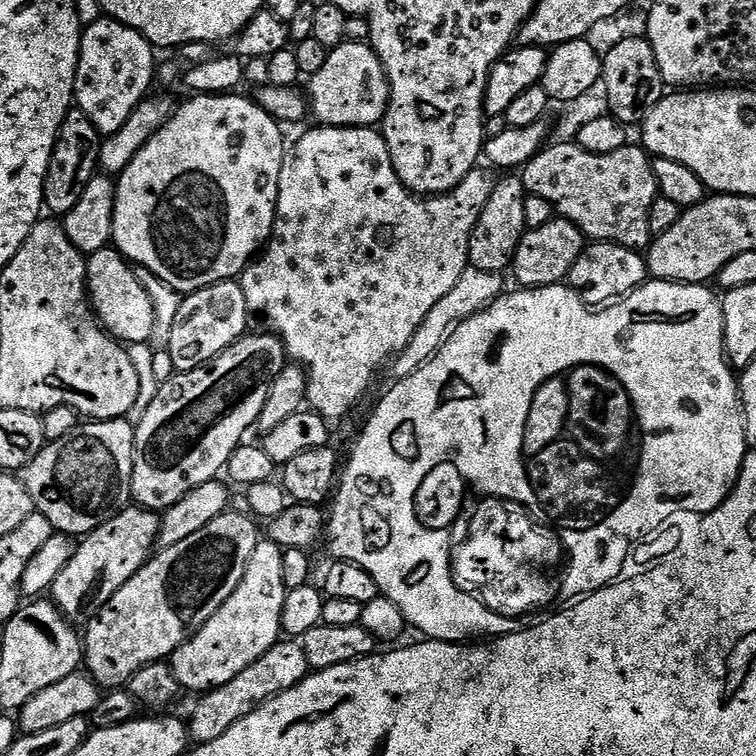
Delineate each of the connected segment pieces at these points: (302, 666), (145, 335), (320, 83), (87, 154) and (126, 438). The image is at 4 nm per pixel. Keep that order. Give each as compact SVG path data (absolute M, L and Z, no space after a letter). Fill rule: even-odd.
M281 638L276 641L258 662L246 666L242 674L238 674L230 682L213 688L212 691L203 693L200 700L192 708L192 717L187 717L188 738L193 745L214 742L214 738L222 738L234 722L246 718L255 708L266 703L272 697L298 686L310 675L310 669L306 662L303 643L296 638Z
M109 246L91 253L87 257L87 290L90 303L103 327L115 339L125 345L147 345L155 326L155 312L150 294L138 282L133 272L133 265L125 260L122 253Z
M345 42L331 49L326 58L326 63L322 65L322 70L318 70L318 74L311 76L307 84L306 92L310 97L310 112L313 117L316 115L315 123L320 126L370 128L383 121L388 109L388 99L390 98L388 75L378 58L378 54L368 42Z
M73 107L62 122L60 137L56 139L44 179L44 208L52 211L53 217L62 218L67 212L74 210L74 206L78 206L78 198L82 198L86 186L97 175L101 143L99 130L86 118L81 108Z
M121 418L118 420L98 420L85 423L85 428L84 425L77 427L71 436L45 443L44 449L22 469L22 479L26 490L30 490L30 498L34 498L36 511L42 513L42 515L52 523L53 529L55 529L57 533L73 538L83 538L87 536L89 532L94 531L100 524L106 523L109 516L113 515L113 513L125 503L123 500L125 499L127 501L129 499L132 490L132 475L134 474L134 458L136 457L136 429L133 421L130 421L131 419Z

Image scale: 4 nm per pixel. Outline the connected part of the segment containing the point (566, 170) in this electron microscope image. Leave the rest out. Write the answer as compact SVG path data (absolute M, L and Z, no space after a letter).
M574 142L540 149L522 169L524 191L546 198L557 217L569 220L592 242L647 249L650 243L648 211L656 201L658 185L652 160L643 147L629 146L614 154L590 154Z

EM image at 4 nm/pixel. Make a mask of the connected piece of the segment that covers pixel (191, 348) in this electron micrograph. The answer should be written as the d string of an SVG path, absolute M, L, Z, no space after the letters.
M225 282L200 288L185 295L180 302L177 317L170 330L167 352L173 359L176 372L189 372L211 364L218 354L226 351L234 341L239 340L250 328L250 317L246 310L246 298L239 283Z

